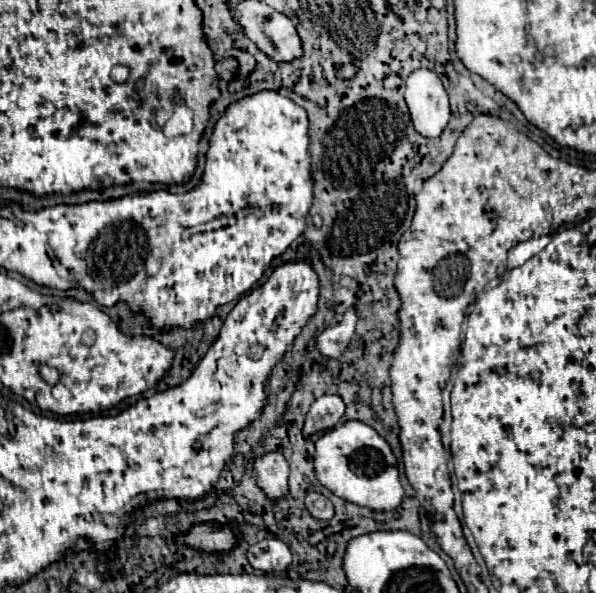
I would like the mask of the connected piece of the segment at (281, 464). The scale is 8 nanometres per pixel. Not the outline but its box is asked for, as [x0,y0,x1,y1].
[254,451,290,503]

